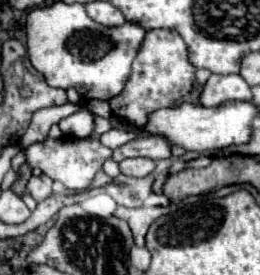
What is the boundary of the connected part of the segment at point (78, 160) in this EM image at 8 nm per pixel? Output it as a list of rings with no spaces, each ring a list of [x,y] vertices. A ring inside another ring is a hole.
[[[46,139],[42,143],[34,143],[24,149],[26,163],[34,169],[38,167],[42,173],[46,173],[50,179],[64,183],[68,189],[84,191],[90,187],[94,175],[100,171],[102,163],[110,159],[112,149],[104,147],[100,141],[90,139]]]

